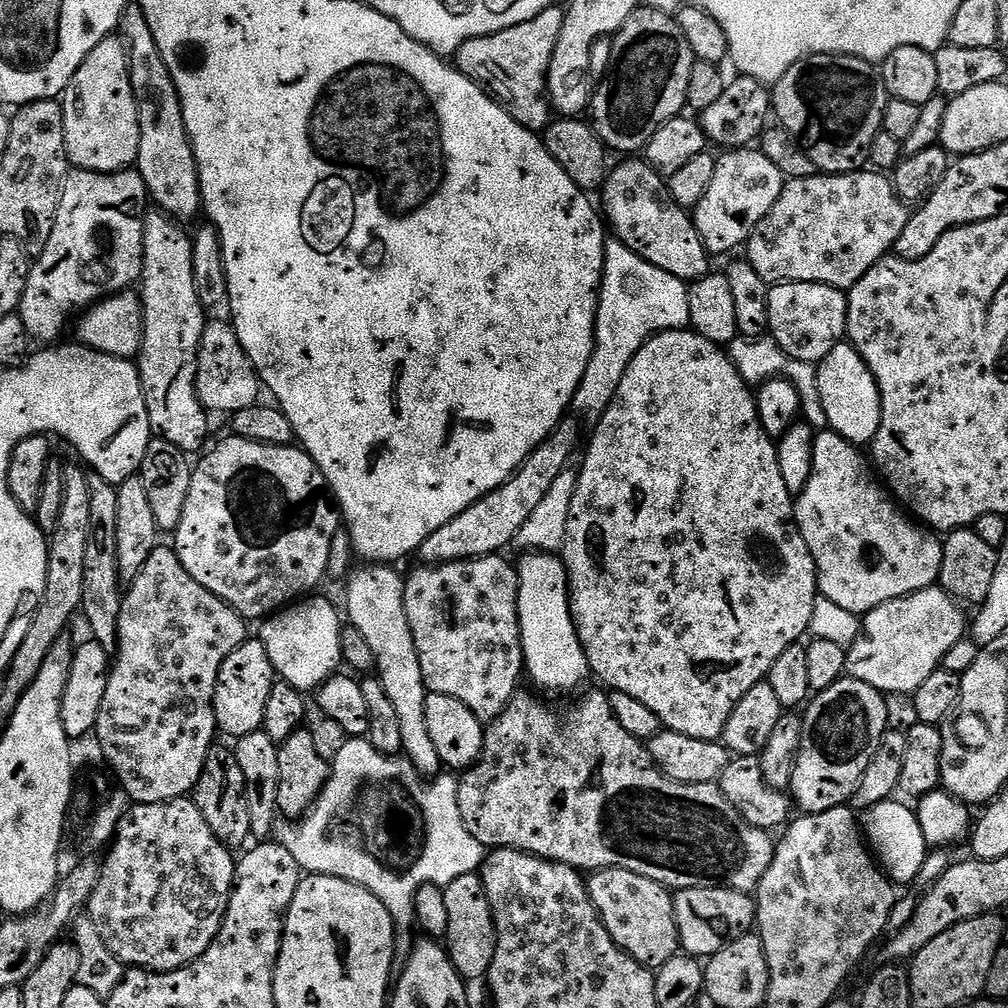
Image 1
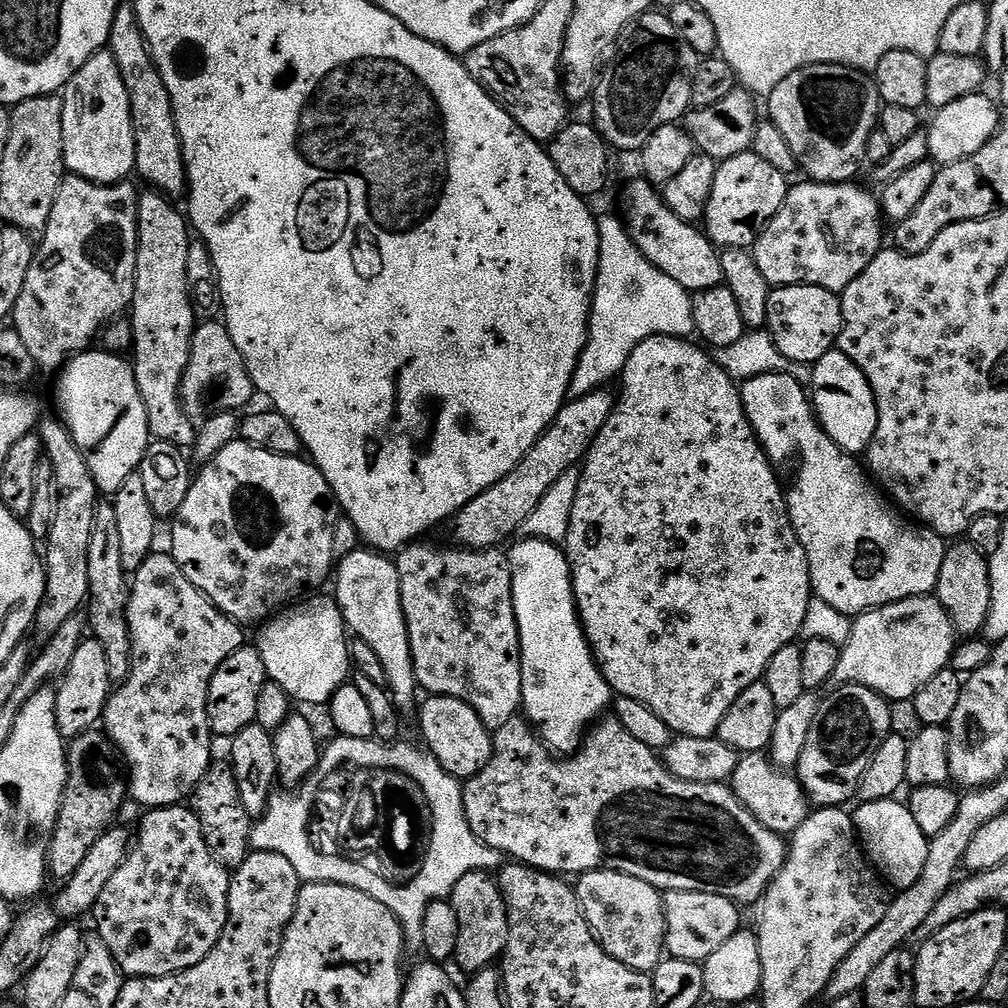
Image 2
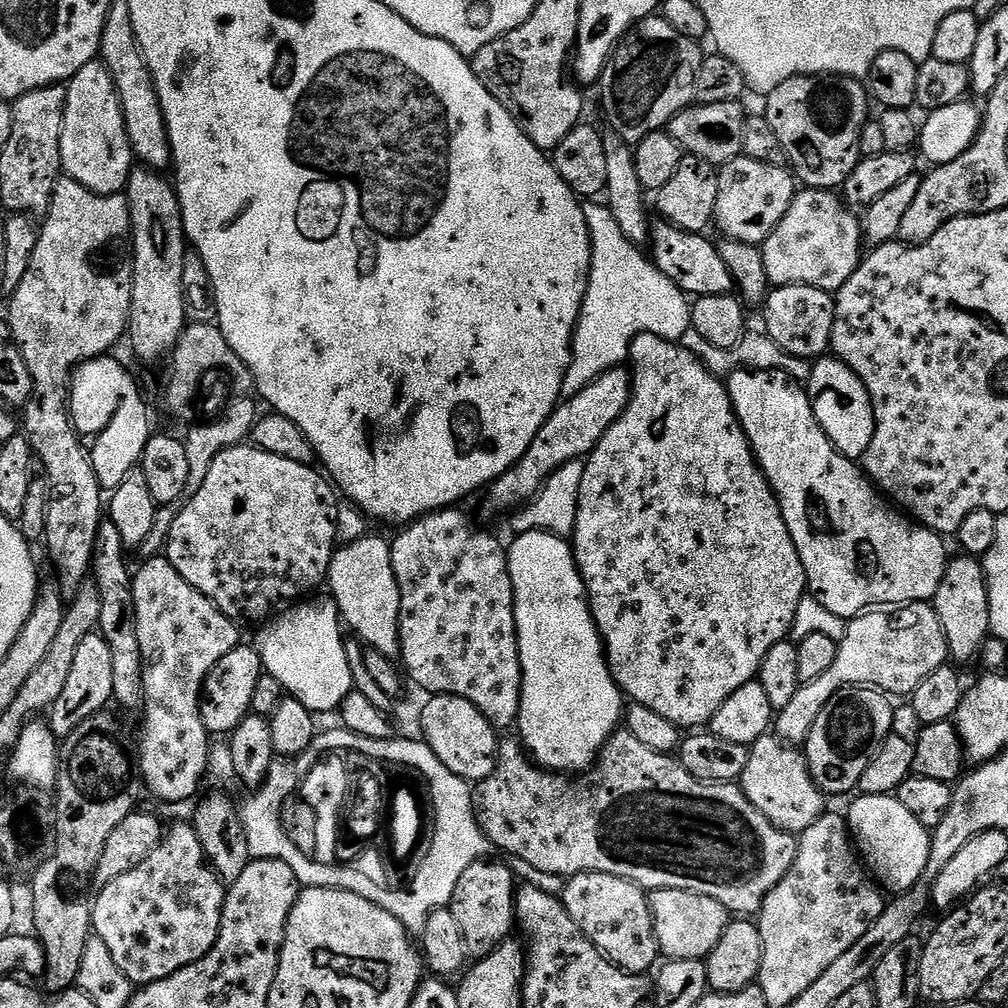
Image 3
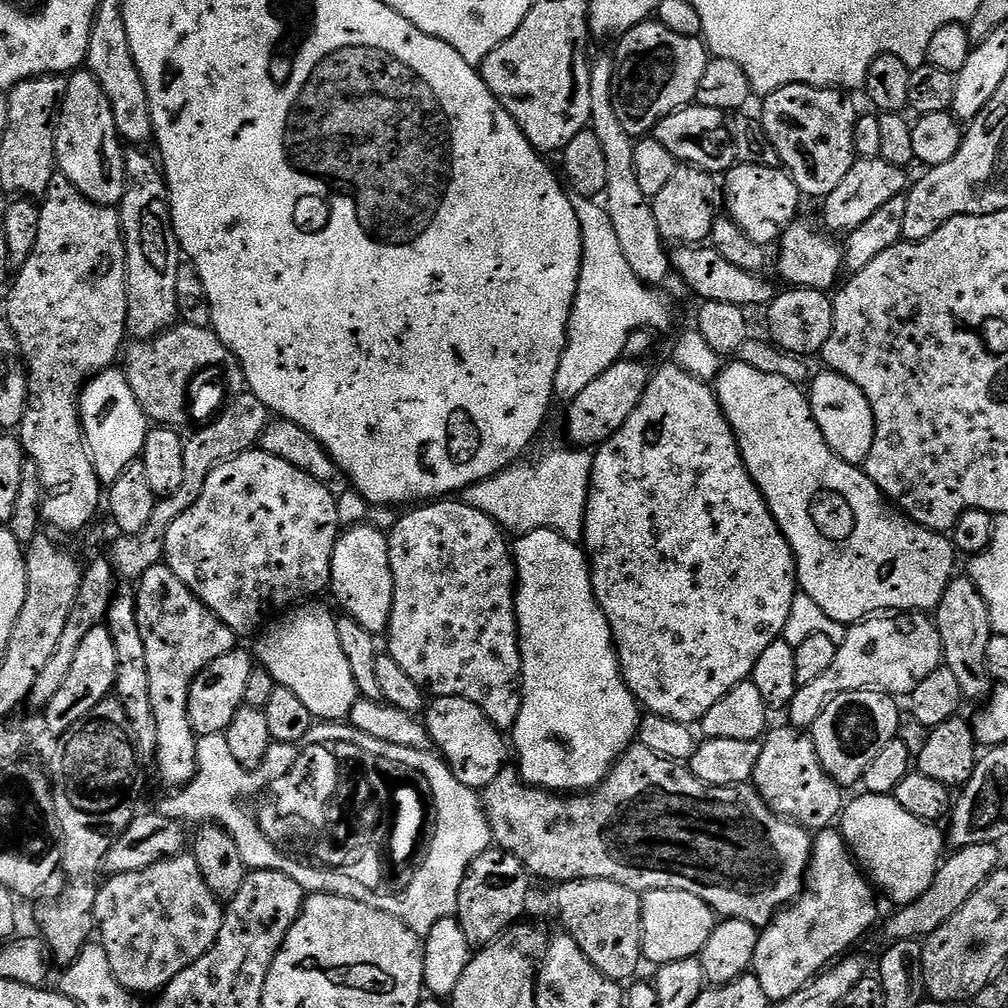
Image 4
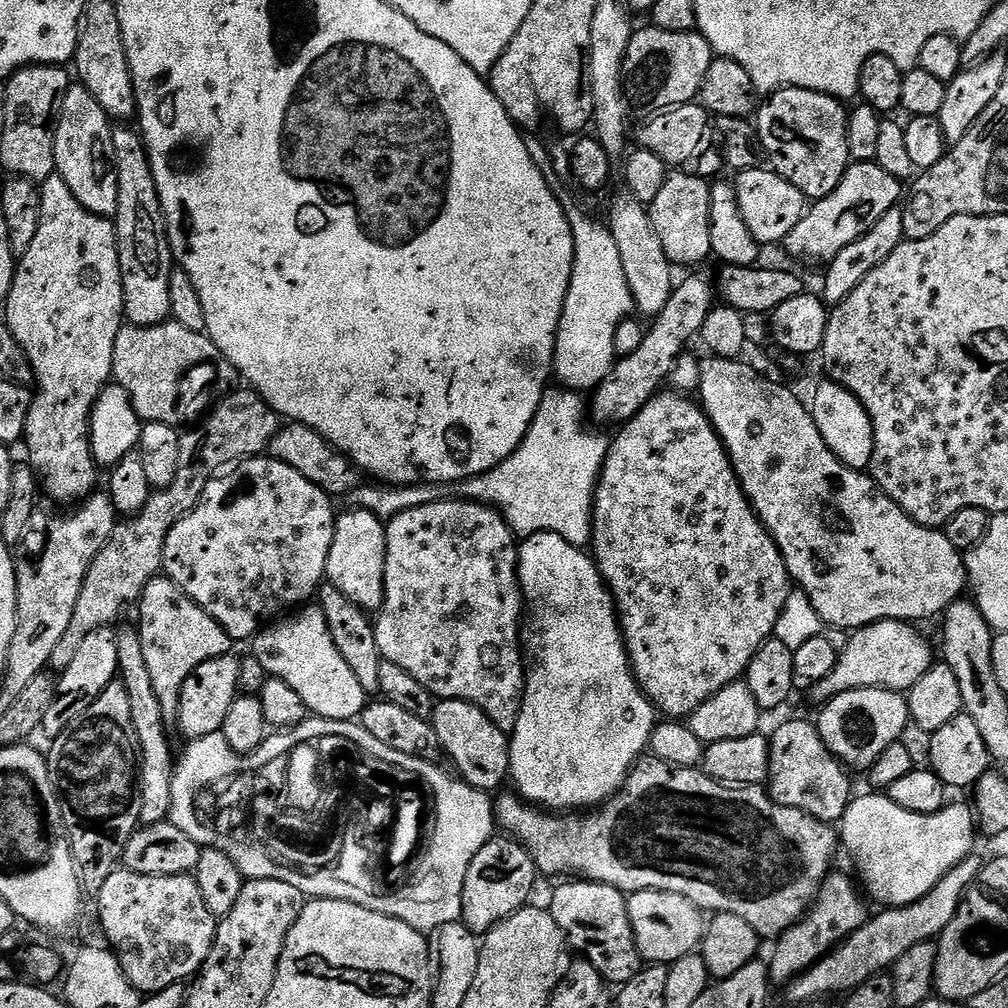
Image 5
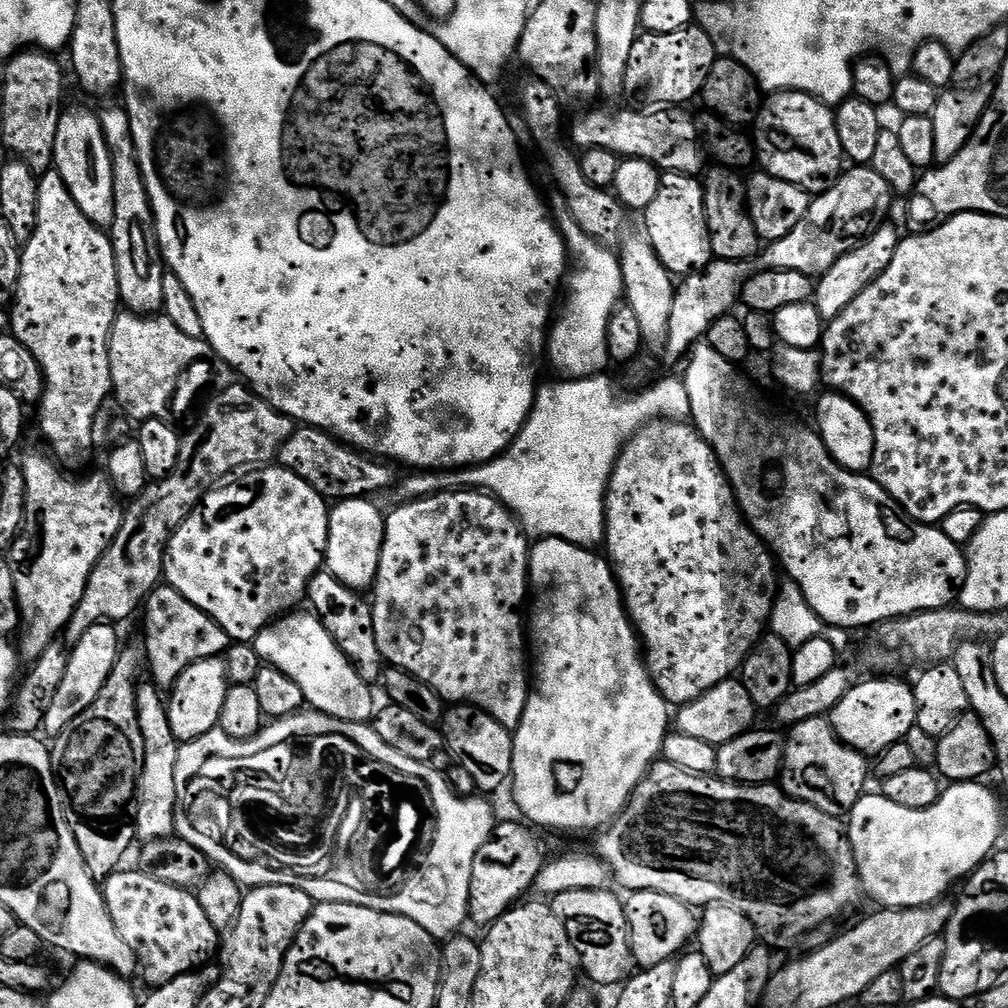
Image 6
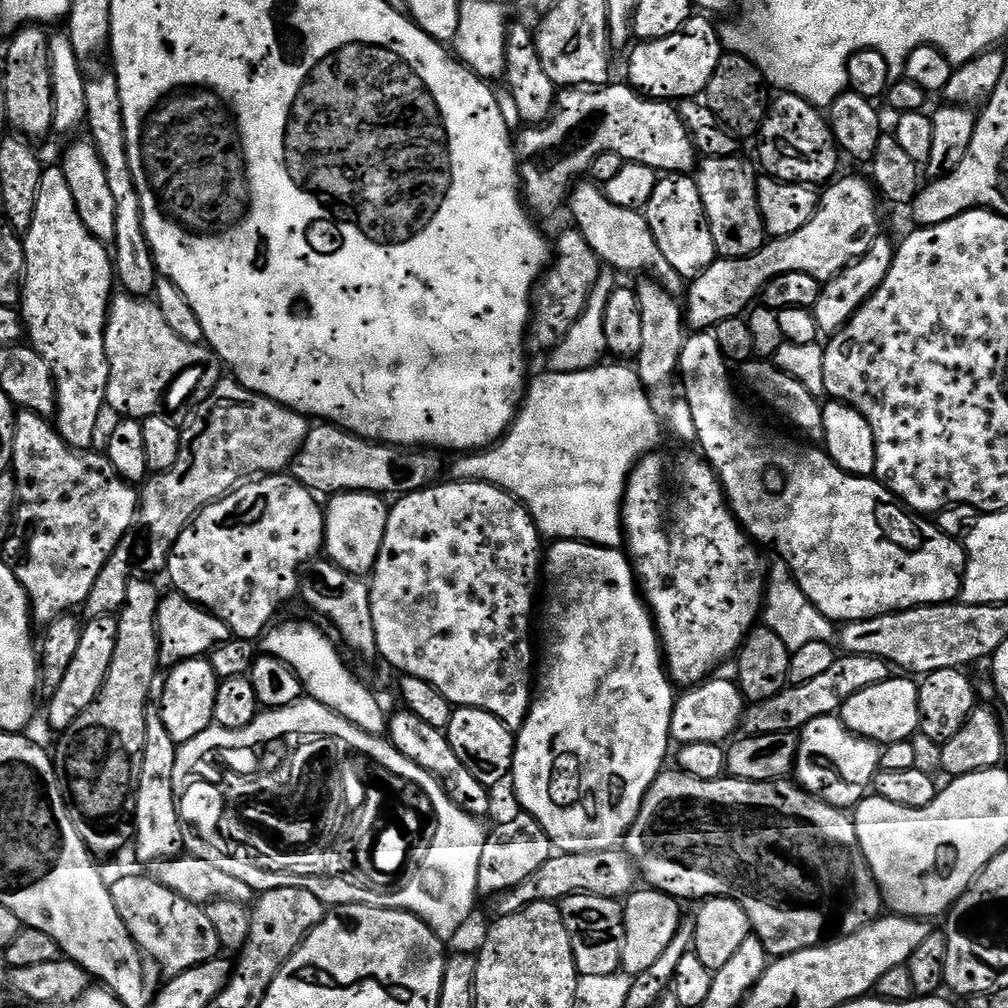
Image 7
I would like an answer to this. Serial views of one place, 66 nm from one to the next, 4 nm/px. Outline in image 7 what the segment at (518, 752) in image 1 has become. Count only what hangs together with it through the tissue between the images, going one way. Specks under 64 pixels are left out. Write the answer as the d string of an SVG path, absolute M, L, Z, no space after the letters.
M665 770L646 790L638 816L634 818L634 822L624 833L622 848L628 859L632 861L639 879L643 883L645 880L648 883L645 885L649 889L662 892L665 896L671 896L680 902L685 902L684 900L703 902L713 896L730 898L734 902L738 902L738 906L742 906L742 910L746 910L754 935L760 939L762 946L772 958L789 956L798 950L816 948L835 937L854 934L858 930L862 930L862 926L877 919L882 912L882 893L879 885L873 879L866 858L860 849L855 819L845 809L835 808L822 802L818 797L805 792L803 788L788 778L767 780L766 782L735 778L699 780L679 770Z

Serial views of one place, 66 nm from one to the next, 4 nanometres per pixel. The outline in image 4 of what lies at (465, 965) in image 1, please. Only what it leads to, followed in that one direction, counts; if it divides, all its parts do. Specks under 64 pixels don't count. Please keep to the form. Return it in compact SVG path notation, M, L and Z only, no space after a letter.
M499 846L486 849L470 862L466 878L462 878L462 890L458 890L456 916L472 945L491 944L523 917L520 915L528 904L528 880L528 867Z

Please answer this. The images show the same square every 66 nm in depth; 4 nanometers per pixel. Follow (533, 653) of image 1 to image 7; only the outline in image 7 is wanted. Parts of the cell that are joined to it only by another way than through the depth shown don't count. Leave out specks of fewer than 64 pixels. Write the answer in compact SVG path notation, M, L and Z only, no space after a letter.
M558 540L549 543L546 551L542 556L542 596L544 592L544 609L539 609L538 612L538 628L540 624L540 640L544 645L539 645L538 660L544 663L544 673L539 673L538 676L538 695L533 699L531 708L528 709L528 717L524 719L524 725L520 727L520 731L516 736L516 753L512 759L512 771L510 773L510 785L516 791L516 796L520 799L520 804L527 815L532 816L544 828L544 833L552 839L553 845L560 852L569 852L570 854L586 854L587 852L606 852L616 847L623 841L624 833L628 831L628 827L634 822L634 818L638 816L638 810L642 804L642 798L646 794L646 790L655 782L656 777L661 772L665 771L666 764L664 759L668 756L668 744L670 745L670 737L672 731L670 730L670 718L672 717L672 707L676 705L677 693L674 691L674 685L666 671L666 665L662 659L662 649L659 639L656 634L655 623L642 599L641 593L638 591L638 580L632 571L631 563L620 548L602 548L598 544L585 544L583 540Z

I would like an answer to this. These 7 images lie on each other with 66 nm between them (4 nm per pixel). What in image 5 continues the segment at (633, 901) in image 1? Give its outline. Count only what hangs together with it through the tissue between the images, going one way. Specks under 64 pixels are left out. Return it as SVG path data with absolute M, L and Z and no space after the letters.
M576 878L571 882L573 884L557 883L560 885L552 892L550 911L554 922L558 922L567 943L571 947L573 944L580 951L579 955L592 964L609 985L628 983L642 967L628 913L628 896L619 888L596 880Z

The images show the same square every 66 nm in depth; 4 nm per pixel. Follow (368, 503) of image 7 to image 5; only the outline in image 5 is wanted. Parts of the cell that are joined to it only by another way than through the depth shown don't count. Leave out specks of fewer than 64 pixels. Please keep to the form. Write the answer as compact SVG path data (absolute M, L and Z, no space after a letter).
M359 510L337 515L334 542L330 546L327 583L333 584L354 606L369 614L379 612L384 601L384 575L386 574L386 531L385 521L374 514Z

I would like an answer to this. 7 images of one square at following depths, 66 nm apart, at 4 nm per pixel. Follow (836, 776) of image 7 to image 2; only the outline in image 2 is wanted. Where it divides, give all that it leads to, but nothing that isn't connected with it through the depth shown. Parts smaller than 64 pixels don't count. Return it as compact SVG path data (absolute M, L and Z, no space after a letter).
M767 751L743 753L730 781L732 793L766 826L766 830L788 838L806 822L810 811L808 795L804 793L799 779L791 771L780 768L774 763Z

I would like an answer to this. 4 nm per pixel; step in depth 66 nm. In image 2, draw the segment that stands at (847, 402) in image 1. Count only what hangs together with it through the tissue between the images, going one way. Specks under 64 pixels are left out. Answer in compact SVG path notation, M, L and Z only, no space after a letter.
M838 350L822 354L811 370L810 403L820 427L844 452L867 453L874 430L878 430L878 406L866 374Z

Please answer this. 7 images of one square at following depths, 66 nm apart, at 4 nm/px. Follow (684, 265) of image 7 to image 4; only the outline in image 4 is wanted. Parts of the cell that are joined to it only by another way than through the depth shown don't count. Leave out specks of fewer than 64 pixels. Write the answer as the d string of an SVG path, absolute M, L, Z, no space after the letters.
M680 164L674 175L657 196L651 197L654 210L654 222L658 222L658 230L662 238L672 246L700 246L711 237L712 227L718 215L718 201L722 192L718 180L707 168L695 164Z

